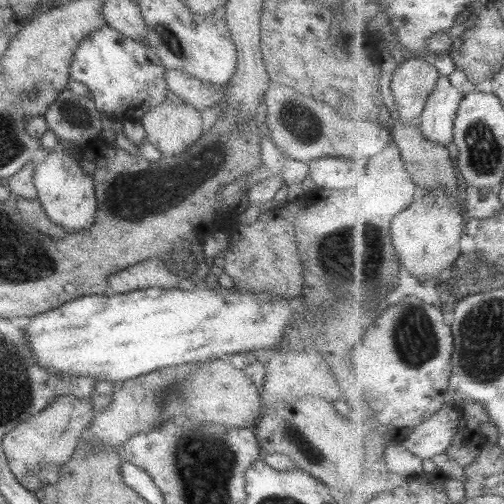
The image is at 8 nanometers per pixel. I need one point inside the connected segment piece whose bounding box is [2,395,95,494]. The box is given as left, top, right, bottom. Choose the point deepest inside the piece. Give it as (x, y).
(35, 450)

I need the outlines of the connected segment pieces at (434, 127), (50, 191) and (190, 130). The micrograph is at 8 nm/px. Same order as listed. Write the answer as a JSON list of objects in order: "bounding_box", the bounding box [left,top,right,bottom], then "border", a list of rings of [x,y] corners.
[{"bounding_box":[420,74,464,146],"border":[[[441,74],[420,120],[421,131],[429,141],[445,146],[454,142],[455,121],[464,96],[451,84],[447,75]]]},{"bounding_box":[32,148,96,233],"border":[[[63,148],[50,149],[43,161],[34,164],[32,180],[37,191],[36,199],[51,223],[71,233],[87,232],[93,225],[96,215],[93,179]]]},{"bounding_box":[139,99,203,156],"border":[[[165,99],[165,101],[145,112],[139,121],[146,132],[146,140],[159,150],[163,156],[176,155],[185,151],[189,148],[189,145],[199,139],[201,132],[203,132],[198,109],[181,101],[171,103],[171,101]]]}]

